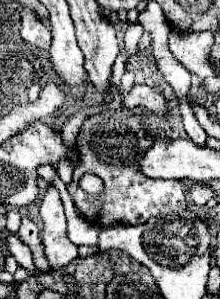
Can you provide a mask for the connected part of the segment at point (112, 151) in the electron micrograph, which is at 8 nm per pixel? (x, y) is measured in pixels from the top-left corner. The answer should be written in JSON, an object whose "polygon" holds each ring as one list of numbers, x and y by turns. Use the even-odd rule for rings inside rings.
{"polygon":[[122,107,114,113,104,109,92,117,88,117,78,133,76,149,78,149,78,167,74,169,74,179,68,183,68,193,80,211,80,215,94,227,112,227,116,223,122,225,142,225,152,217,182,213,186,209,186,187,182,181,164,181,146,177,136,165,138,157,152,145,150,137,146,137,150,129,144,123,144,115,132,113],[86,173,96,173,102,177,106,191,98,199,86,199,86,193,78,187,78,179]]}

